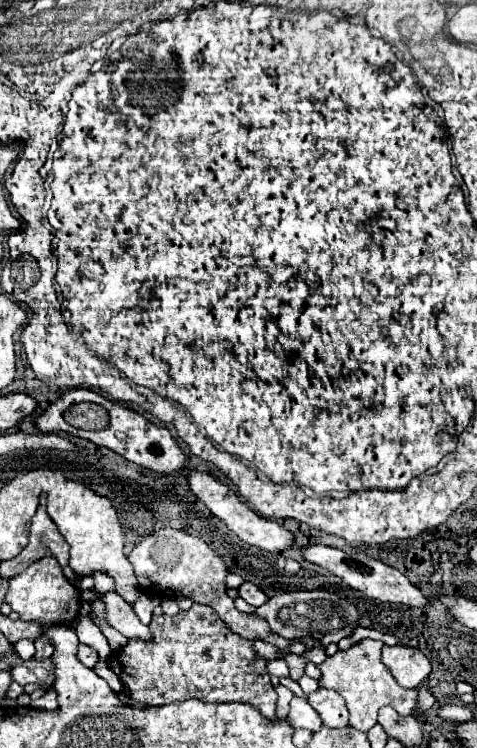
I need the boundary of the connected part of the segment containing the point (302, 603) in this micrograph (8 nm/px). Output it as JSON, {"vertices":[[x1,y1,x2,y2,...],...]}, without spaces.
{"vertices":[[296,591,296,593,282,593,268,599,264,605,256,609,256,615,266,619,270,629,284,637,284,639,300,639,300,637,314,637,322,639,326,645,338,643,342,637,350,633,358,623,358,611,346,599,332,595,328,591]]}

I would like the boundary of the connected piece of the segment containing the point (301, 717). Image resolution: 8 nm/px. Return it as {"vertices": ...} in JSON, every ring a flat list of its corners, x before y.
{"vertices":[[300,697,292,699,288,719,292,721,294,727,302,727,302,729,310,729,310,731,318,731,324,727,322,719,318,719,318,713,310,707,310,703,306,699,300,699]]}

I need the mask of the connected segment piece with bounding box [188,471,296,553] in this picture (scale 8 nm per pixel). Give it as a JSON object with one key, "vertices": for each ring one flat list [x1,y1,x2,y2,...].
{"vertices":[[190,471,188,481,190,481,190,489,194,491,194,495,198,495,198,497,204,501,204,505,206,505,216,517,220,517,220,519,228,525,228,529,230,529,232,533,236,533,236,535,238,535,242,541,246,541,248,545,254,545,254,547,260,547,260,549,272,551,272,553,276,553,276,551,286,551,286,549,292,549,292,547,296,545,296,539,294,539,294,535,292,535,288,529,284,529,284,527,278,525,276,521,264,519,264,517,260,517,258,513,254,513,254,511,246,505,246,501,242,501,228,485,220,483,220,481,214,479,212,475,202,473,202,471]]}

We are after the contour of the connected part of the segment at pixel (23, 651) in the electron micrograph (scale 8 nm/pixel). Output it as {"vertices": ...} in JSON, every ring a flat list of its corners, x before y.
{"vertices":[[20,639,20,641,16,641,14,643,14,649,16,649,16,653,22,657,22,659,32,659,34,657,34,641,30,641,30,639]]}

